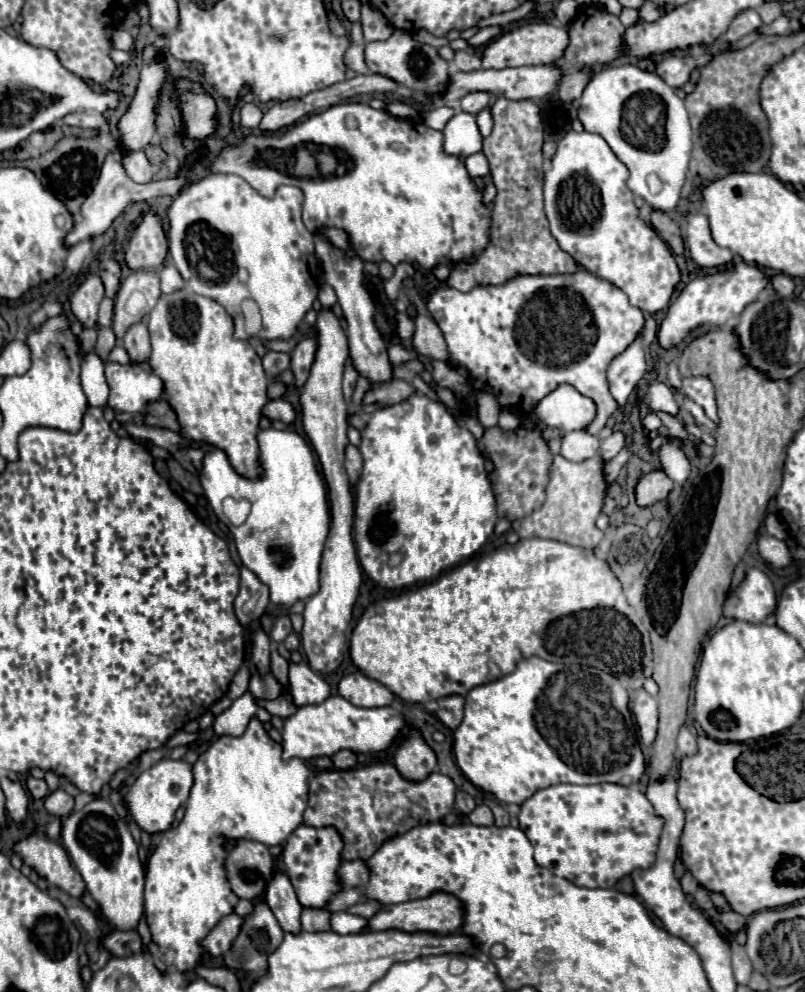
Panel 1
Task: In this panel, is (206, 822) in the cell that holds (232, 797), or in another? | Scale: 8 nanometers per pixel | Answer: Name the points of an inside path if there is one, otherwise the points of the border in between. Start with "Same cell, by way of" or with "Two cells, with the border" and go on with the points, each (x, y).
Same cell, by way of (218, 809)

